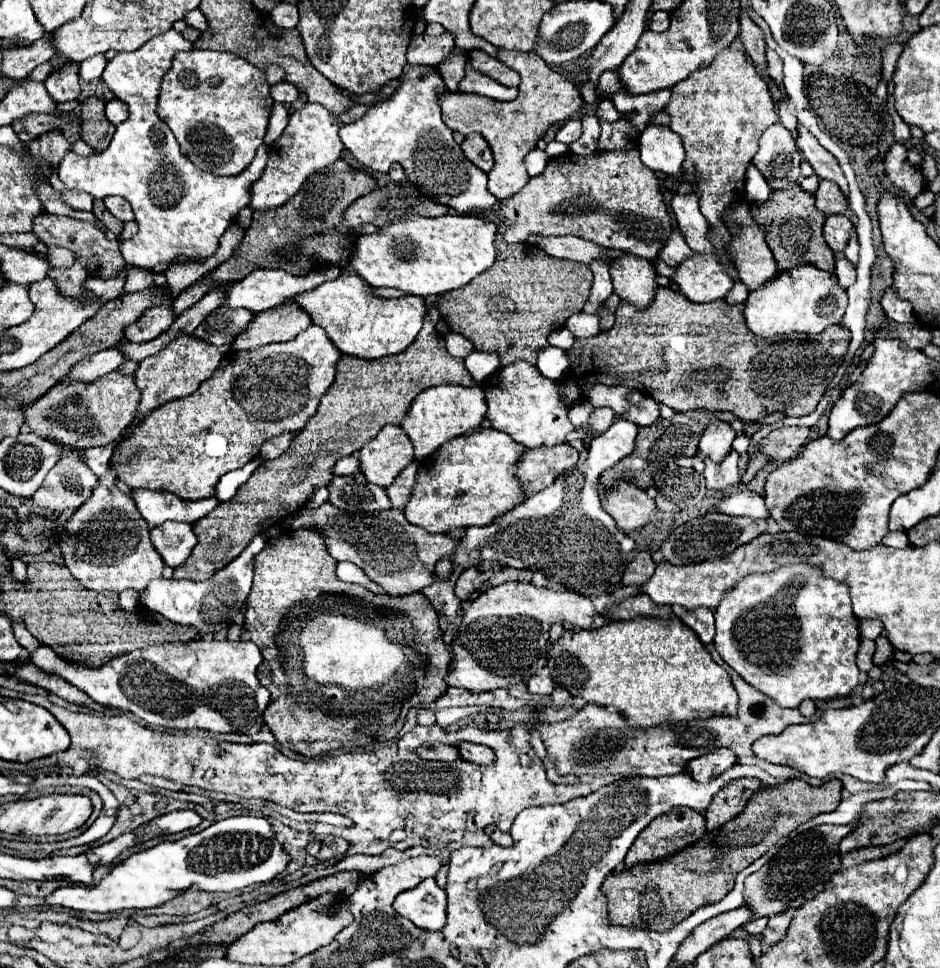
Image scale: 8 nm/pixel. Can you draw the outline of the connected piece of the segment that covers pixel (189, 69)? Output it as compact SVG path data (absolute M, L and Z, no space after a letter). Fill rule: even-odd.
M207 50L179 52L173 60L173 66L163 76L157 114L163 122L169 124L177 142L181 144L183 154L195 166L219 176L235 176L251 164L257 148L263 144L263 136L273 106L269 88L271 86L259 68L255 68L253 64L231 52L207 52Z

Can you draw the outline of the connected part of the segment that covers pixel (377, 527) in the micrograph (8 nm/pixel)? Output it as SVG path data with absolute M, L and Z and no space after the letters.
M325 502L323 506L319 506L317 510L301 510L295 516L287 518L287 526L289 528L313 528L317 532L323 534L325 544L329 554L337 560L337 562L353 562L357 564L373 582L381 584L385 588L387 594L391 596L403 596L403 594L411 594L411 592L419 592L425 584L429 586L429 582L433 582L435 578L435 564L439 558L455 558L461 566L469 568L481 562L481 558L477 558L477 550L467 550L467 552L457 552L457 540L453 540L447 534L431 534L419 526L413 526L411 522L407 522L403 510L383 510L383 512L373 512L373 514L347 514L337 510L333 504Z

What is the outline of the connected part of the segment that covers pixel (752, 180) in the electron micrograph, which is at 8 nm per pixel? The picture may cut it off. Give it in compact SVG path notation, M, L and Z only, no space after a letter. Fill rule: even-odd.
M751 164L747 168L747 176L745 176L745 192L747 192L747 200L749 202L757 202L757 200L767 200L771 194L771 188L767 184L767 180L763 178L763 174Z

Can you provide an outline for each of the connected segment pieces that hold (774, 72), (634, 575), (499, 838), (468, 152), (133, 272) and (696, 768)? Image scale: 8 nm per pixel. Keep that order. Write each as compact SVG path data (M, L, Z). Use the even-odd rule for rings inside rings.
M767 48L765 58L767 58L767 74L769 74L769 78L779 86L779 84L781 84L781 78L783 78L781 58L777 58L777 54L775 54L773 50L769 50L769 48Z
M639 552L635 560L627 566L623 574L623 584L625 586L643 586L655 572L655 562L649 552Z
M487 826L485 832L487 832L487 836L489 836L495 844L499 844L499 846L511 846L511 834L505 834L505 832L497 830L497 826Z
M471 134L469 138L465 138L461 148L463 148L463 154L483 172L489 172L493 168L493 156L491 156L489 144L479 134Z
M129 268L129 276L125 282L125 292L137 292L153 286L153 274L141 268Z
M717 748L713 752L709 752L709 754L693 758L693 762L687 764L687 772L697 782L709 782L709 780L721 776L733 764L735 764L733 752L725 750L725 748Z

